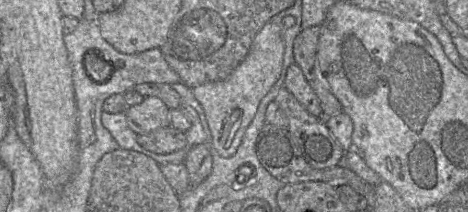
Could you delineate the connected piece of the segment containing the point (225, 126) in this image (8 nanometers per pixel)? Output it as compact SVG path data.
M269 21L255 36L246 58L226 79L193 88L193 94L204 109L211 131L211 146L221 157L230 158L237 152L261 100L281 75L284 52L280 27Z

